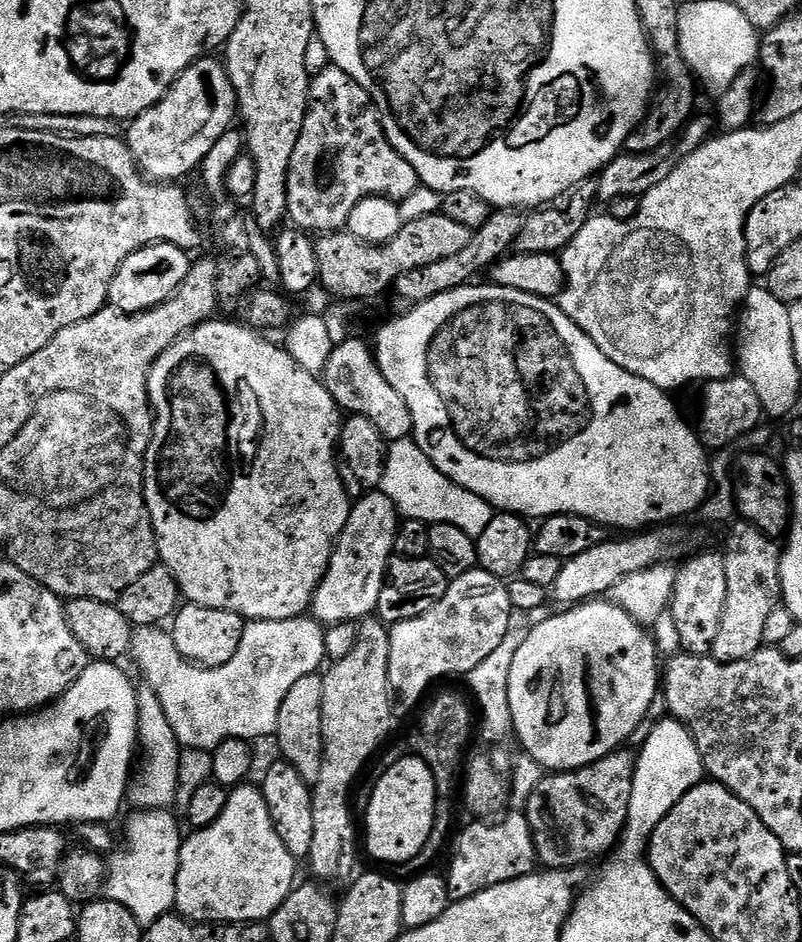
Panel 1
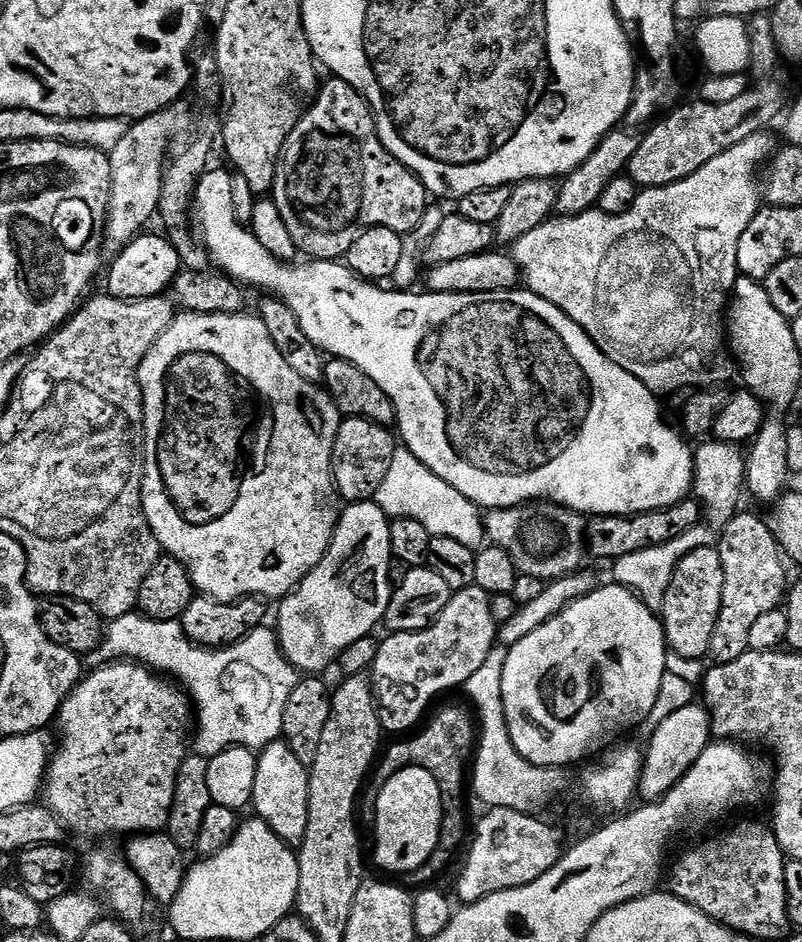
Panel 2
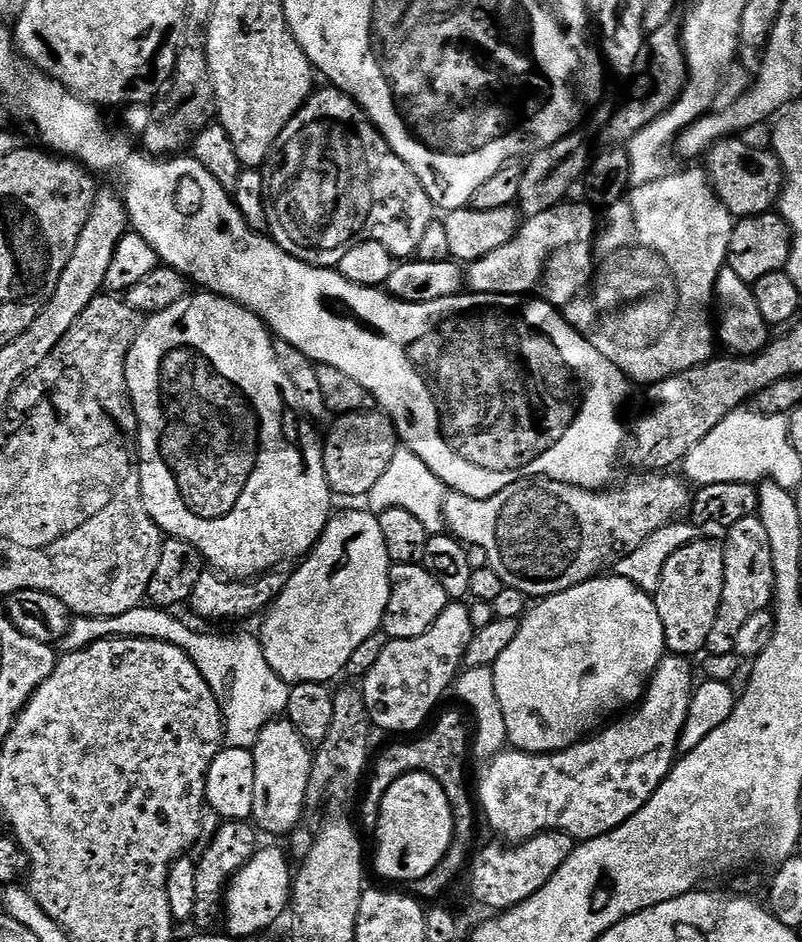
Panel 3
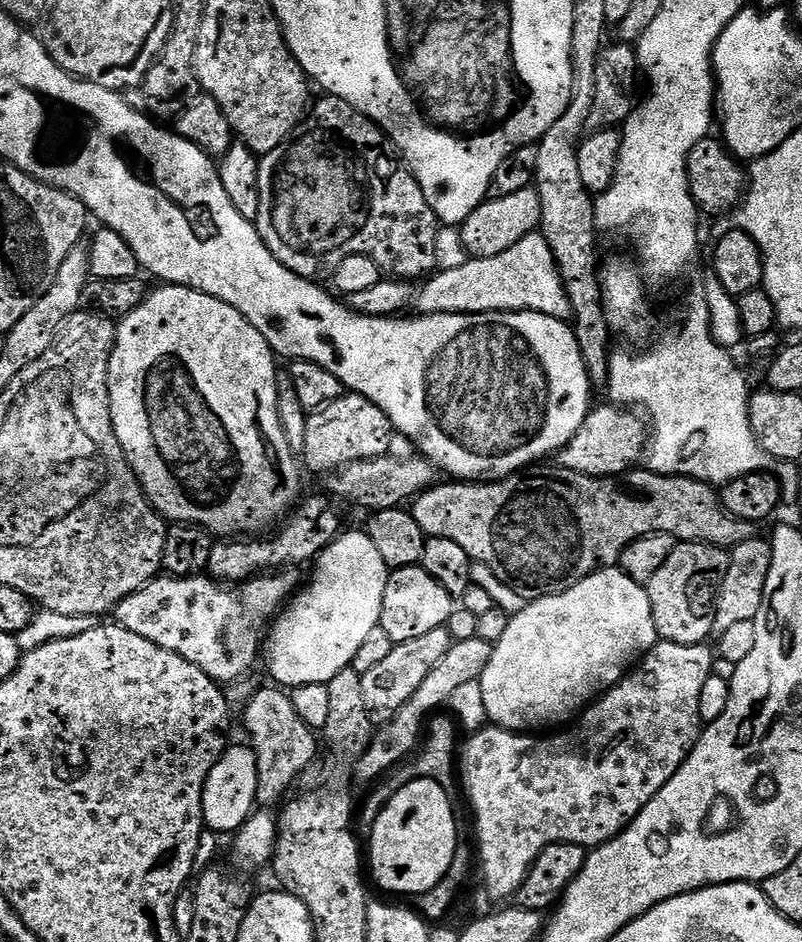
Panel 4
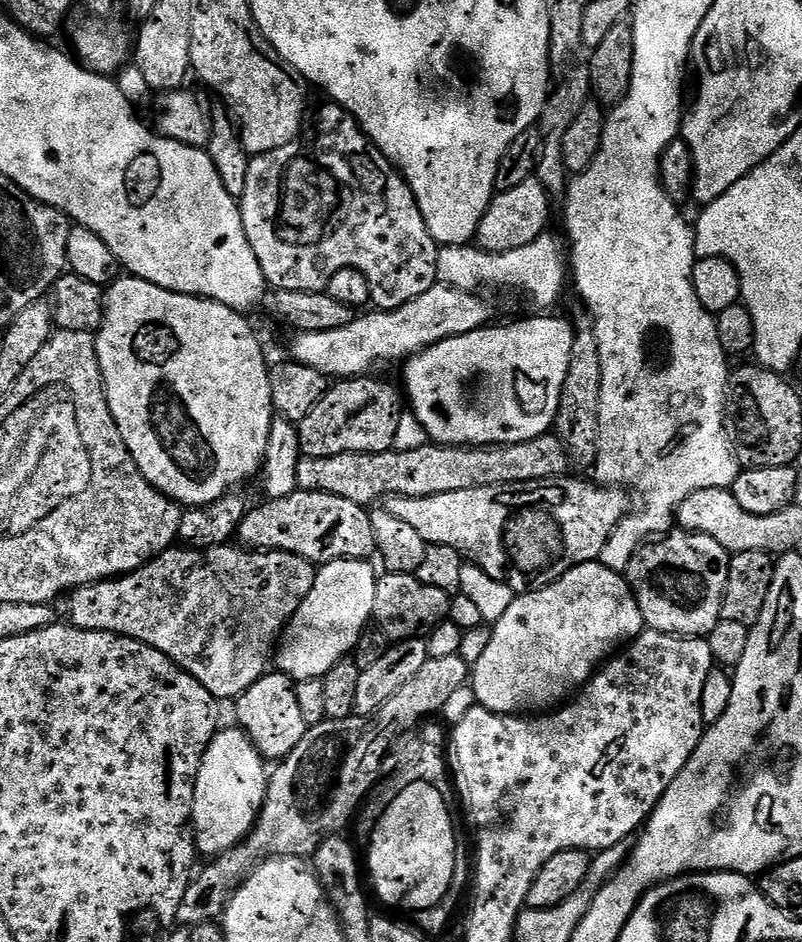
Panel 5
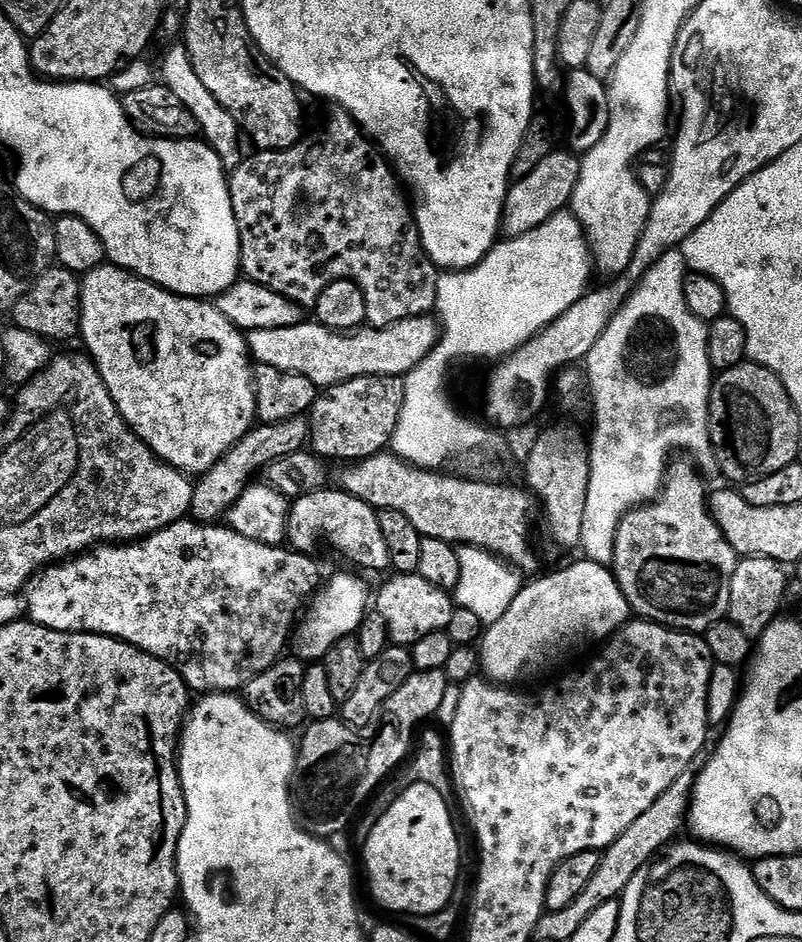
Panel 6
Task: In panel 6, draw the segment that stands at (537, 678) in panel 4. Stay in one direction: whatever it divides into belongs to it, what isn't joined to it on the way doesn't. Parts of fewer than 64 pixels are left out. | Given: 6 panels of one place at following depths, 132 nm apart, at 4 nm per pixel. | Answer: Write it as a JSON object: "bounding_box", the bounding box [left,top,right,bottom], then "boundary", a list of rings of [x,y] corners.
{"bounding_box":[478,558,629,685],"boundary":[[[580,558],[577,564],[572,564],[569,568],[560,568],[557,572],[534,581],[533,584],[525,583],[514,598],[514,602],[510,602],[510,610],[506,610],[506,614],[502,614],[498,622],[487,625],[478,644],[483,675],[497,684],[515,685],[520,682],[516,680],[546,667],[551,660],[558,659],[563,652],[568,652],[571,648],[586,643],[587,640],[607,641],[629,623],[629,620],[628,599],[618,586],[615,572],[611,567],[595,564],[593,560],[587,558]]]}

